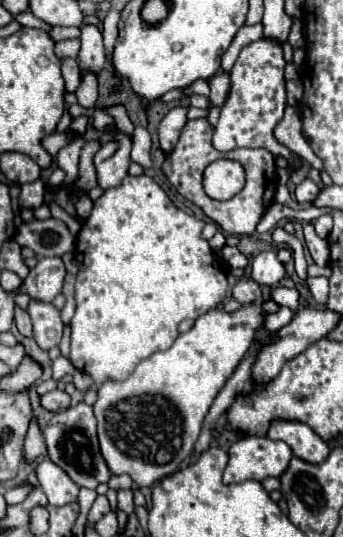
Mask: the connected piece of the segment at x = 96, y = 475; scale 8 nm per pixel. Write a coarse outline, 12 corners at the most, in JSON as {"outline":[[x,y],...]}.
{"outline":[[93,407],[55,413],[43,431],[49,459],[79,487],[111,477]]}

